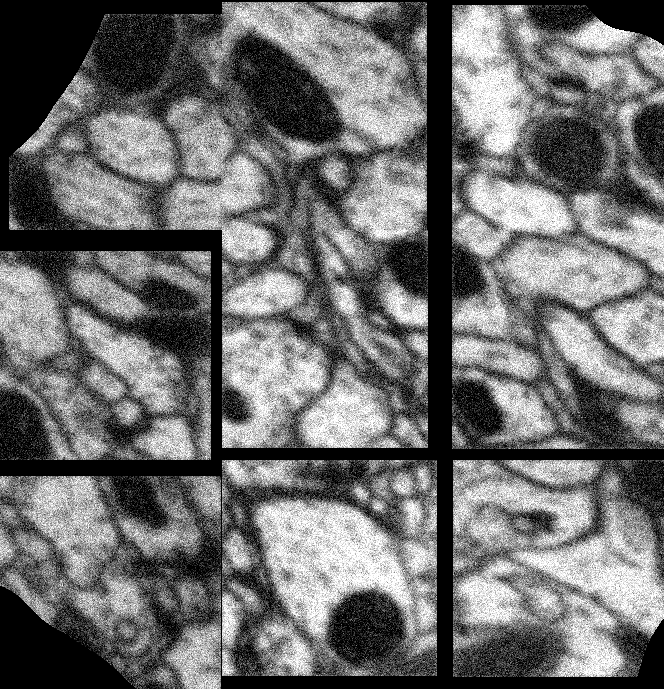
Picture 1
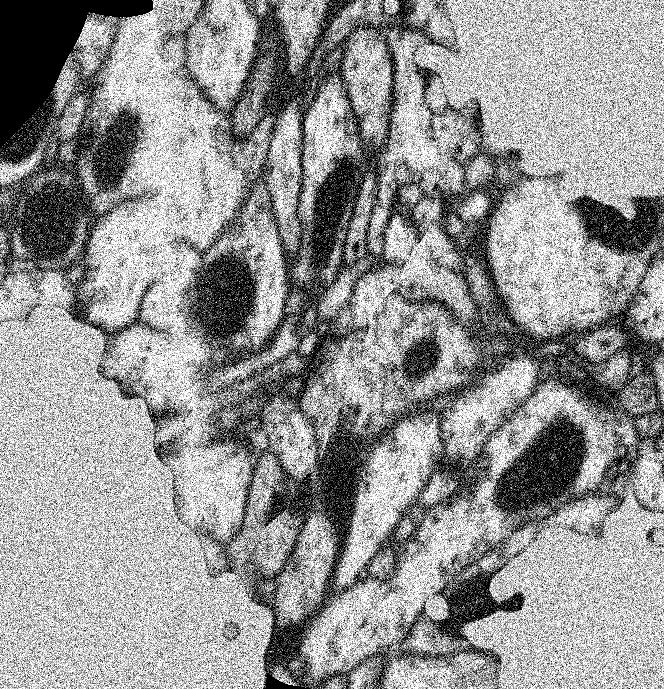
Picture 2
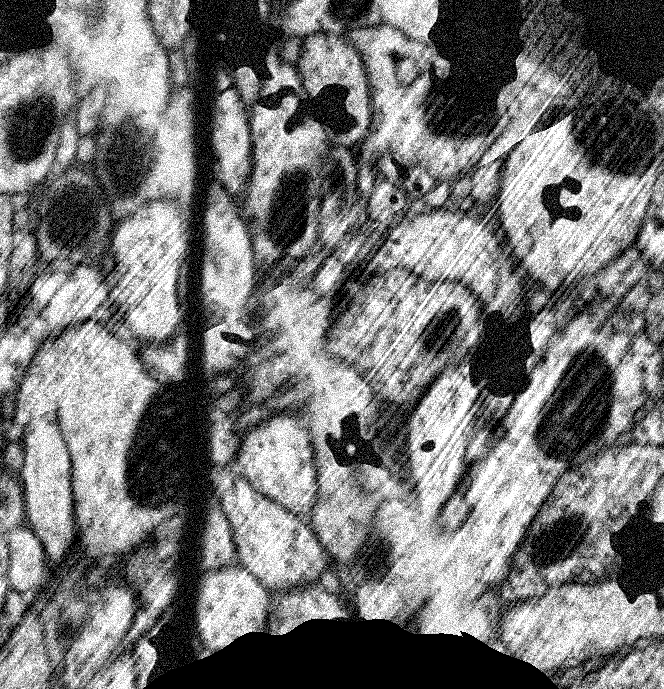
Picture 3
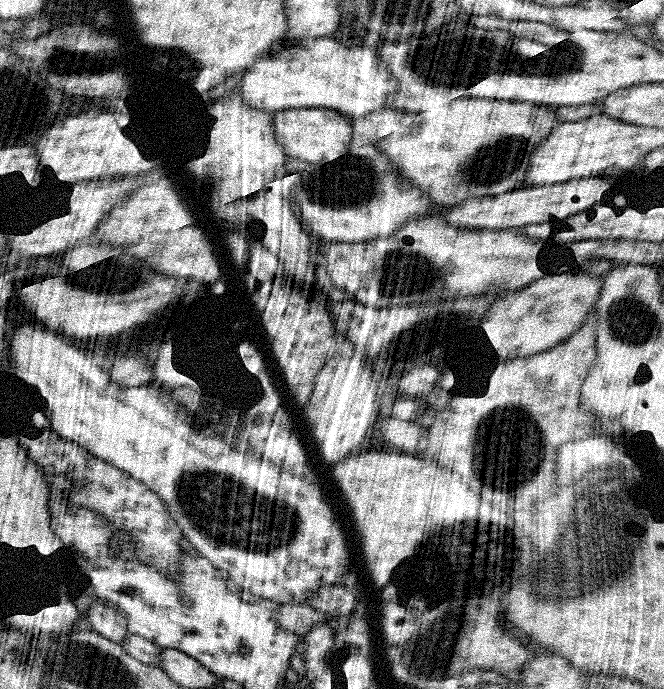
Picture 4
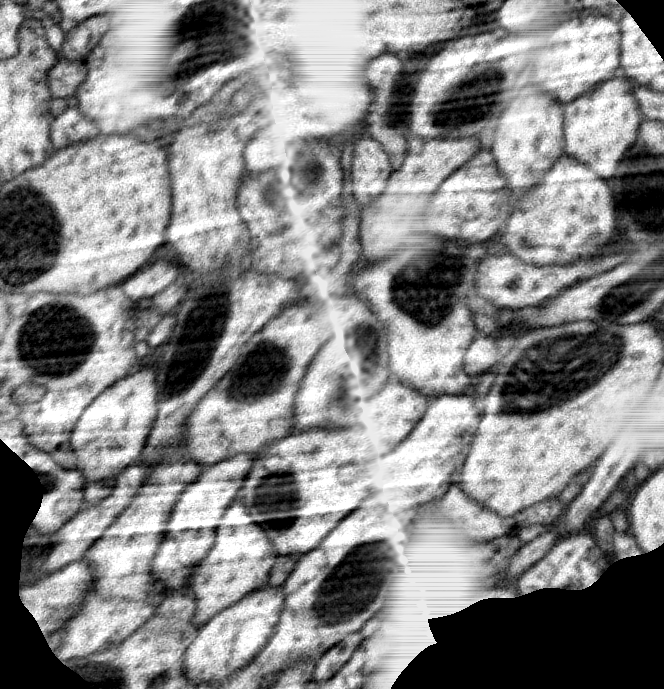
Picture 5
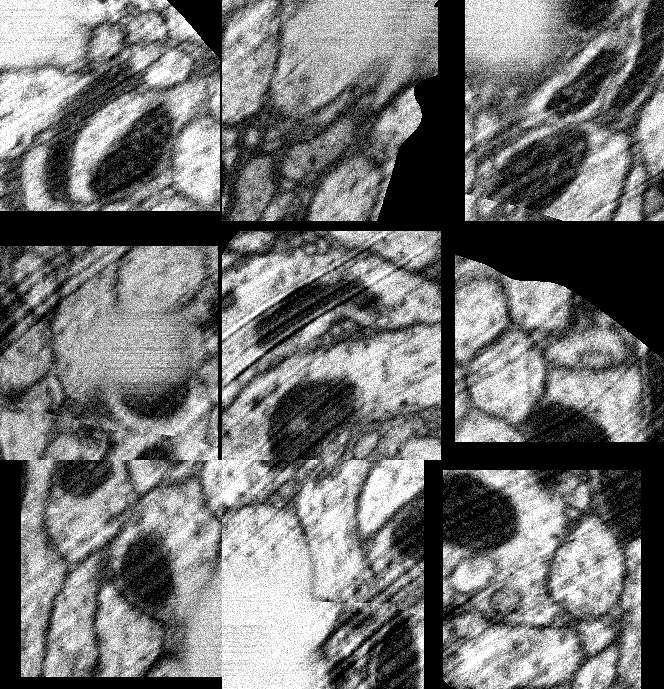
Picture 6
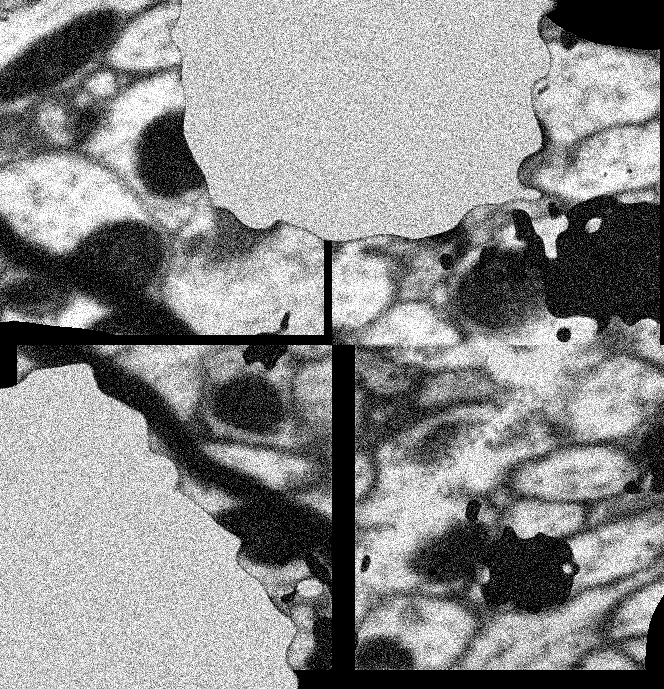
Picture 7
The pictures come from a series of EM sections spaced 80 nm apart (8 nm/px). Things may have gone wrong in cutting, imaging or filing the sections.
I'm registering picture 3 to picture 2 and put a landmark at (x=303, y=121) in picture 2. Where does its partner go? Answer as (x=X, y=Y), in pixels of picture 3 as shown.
(x=249, y=112)

